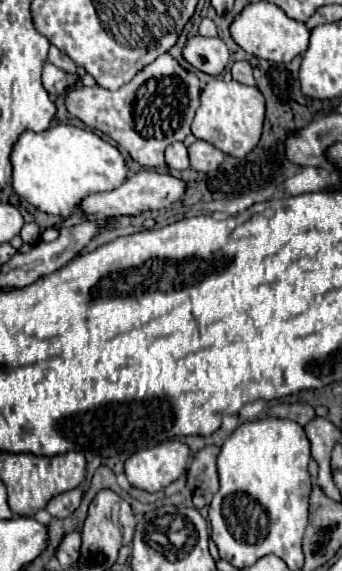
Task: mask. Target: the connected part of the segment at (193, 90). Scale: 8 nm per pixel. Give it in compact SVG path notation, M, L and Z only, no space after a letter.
M168 53L160 55L154 63L146 65L130 83L122 85L116 91L104 89L100 85L84 87L82 83L78 83L66 97L66 109L72 117L78 117L90 129L98 129L100 133L108 135L122 149L126 149L130 153L130 157L142 167L166 167L164 149L170 143L184 141L190 135L190 125L192 125L198 105L200 105L200 81L198 81L196 73L182 69Z

